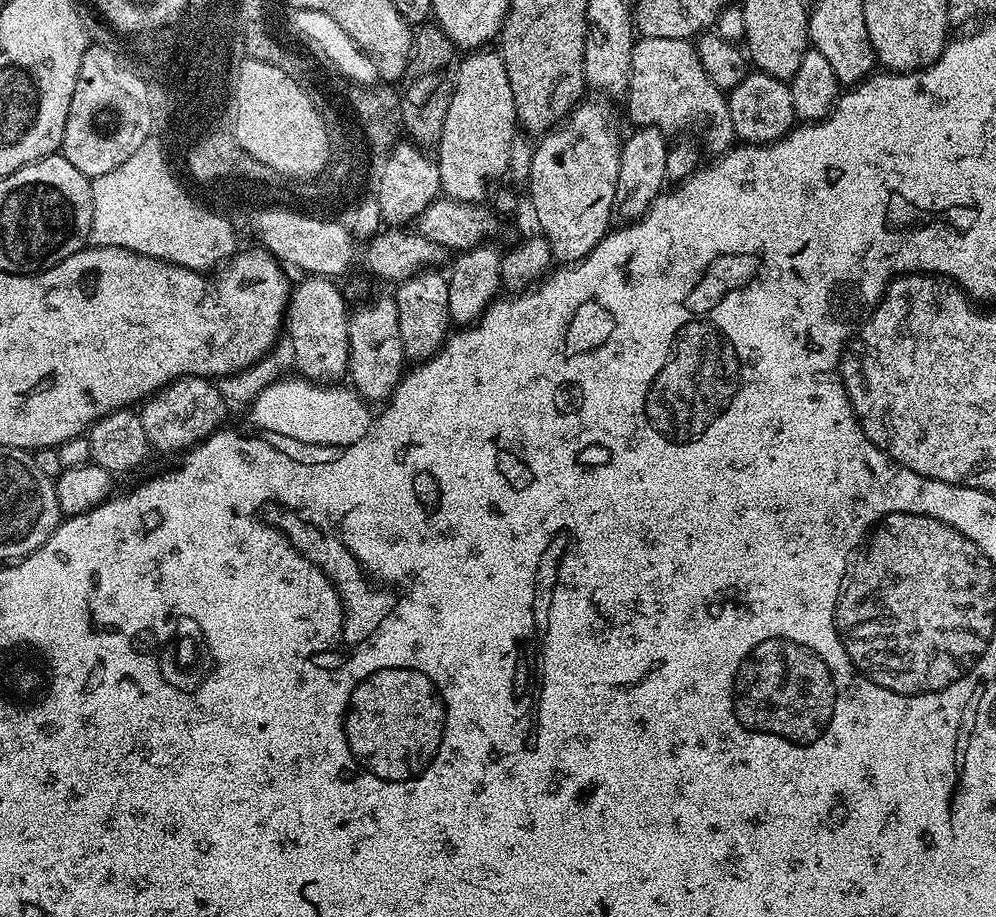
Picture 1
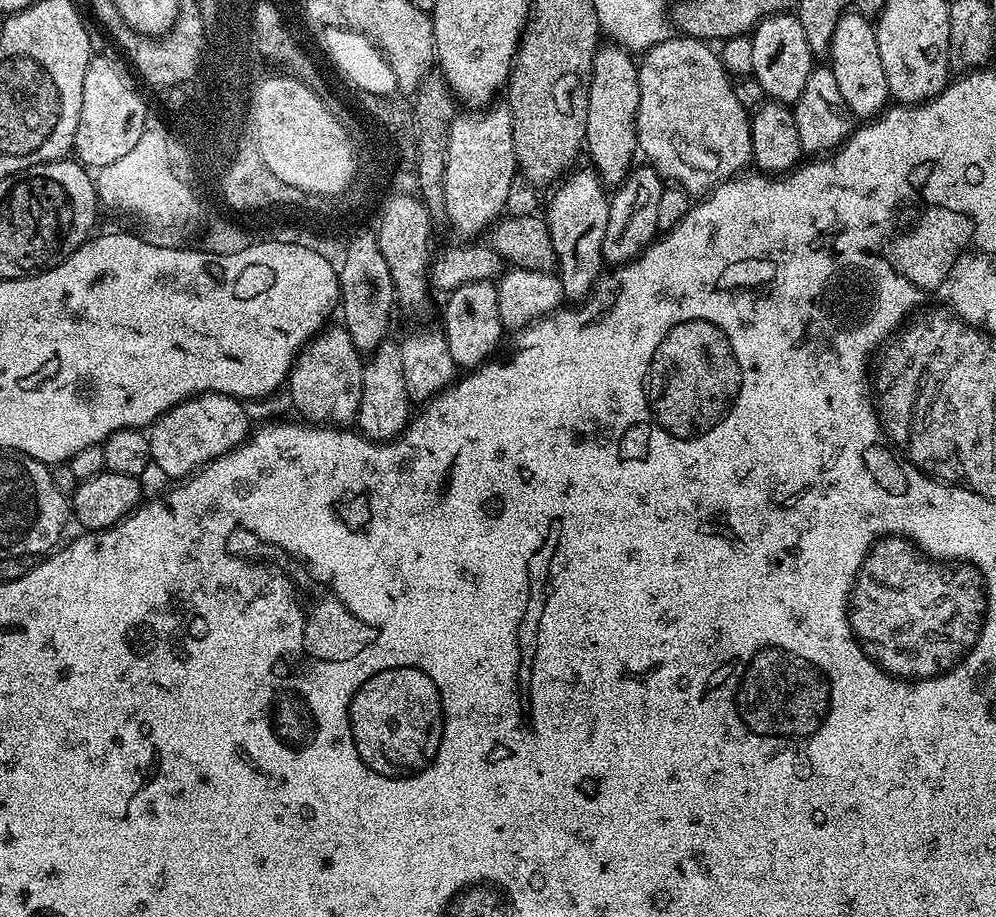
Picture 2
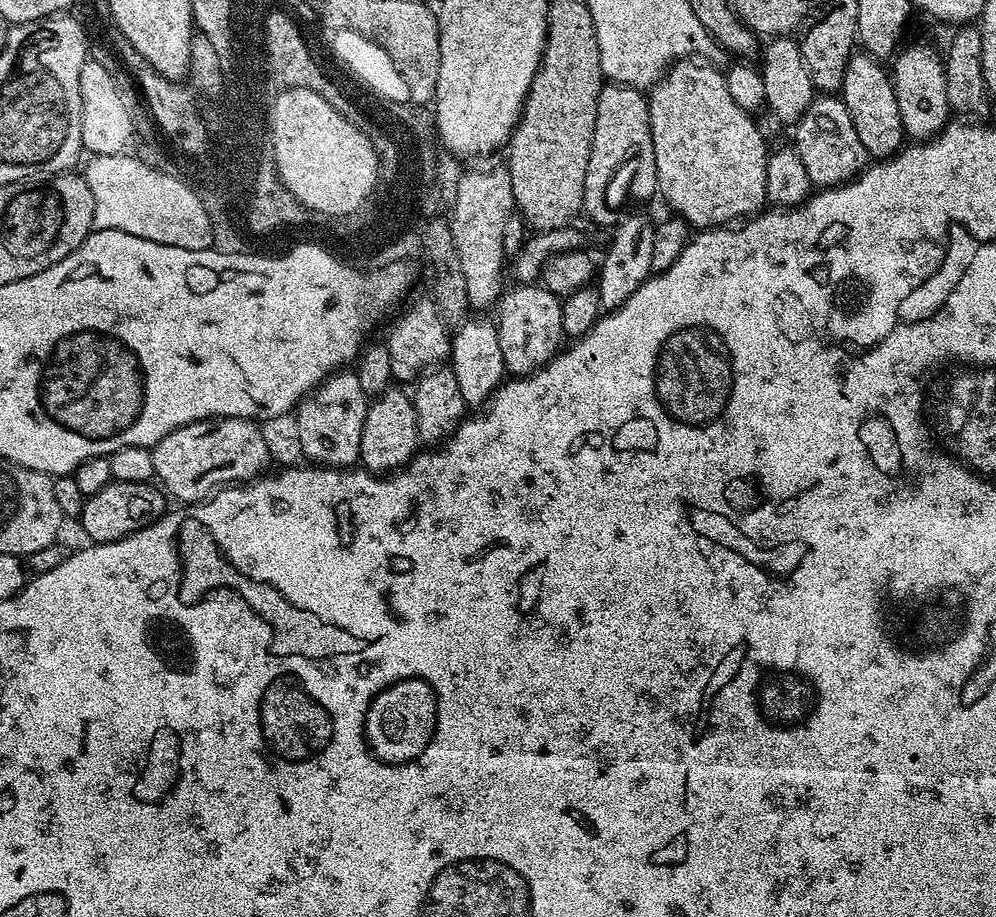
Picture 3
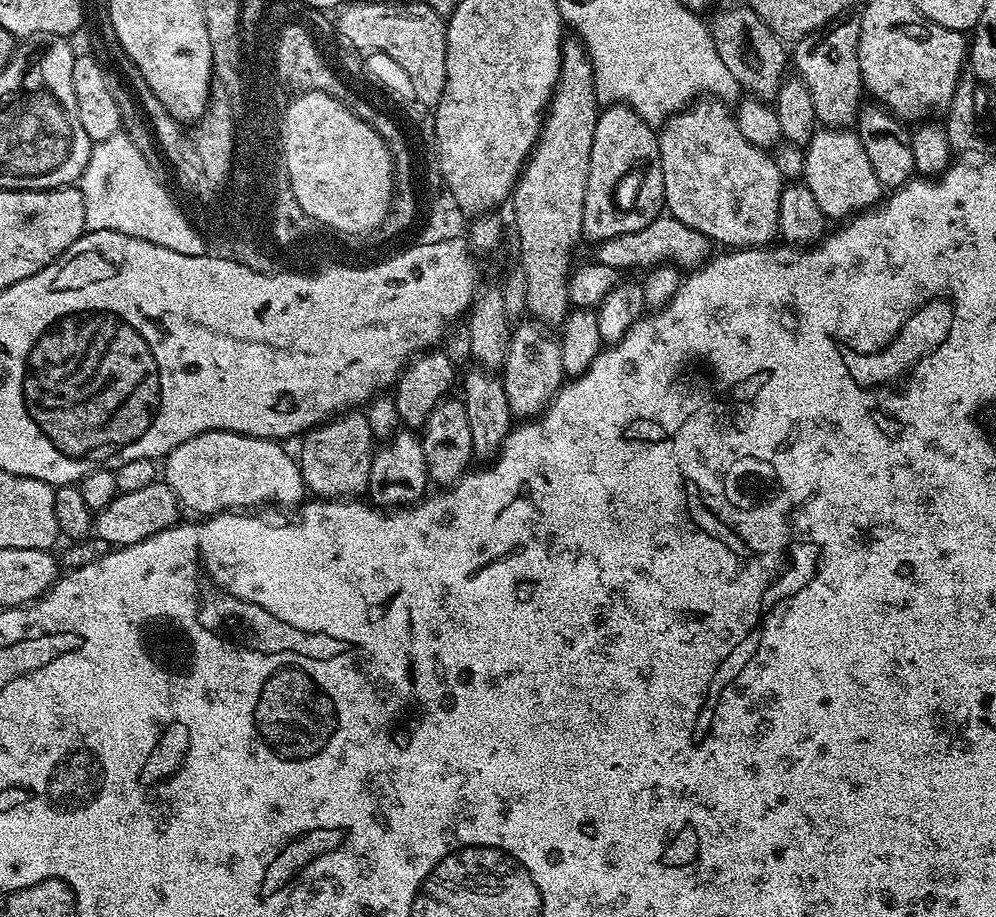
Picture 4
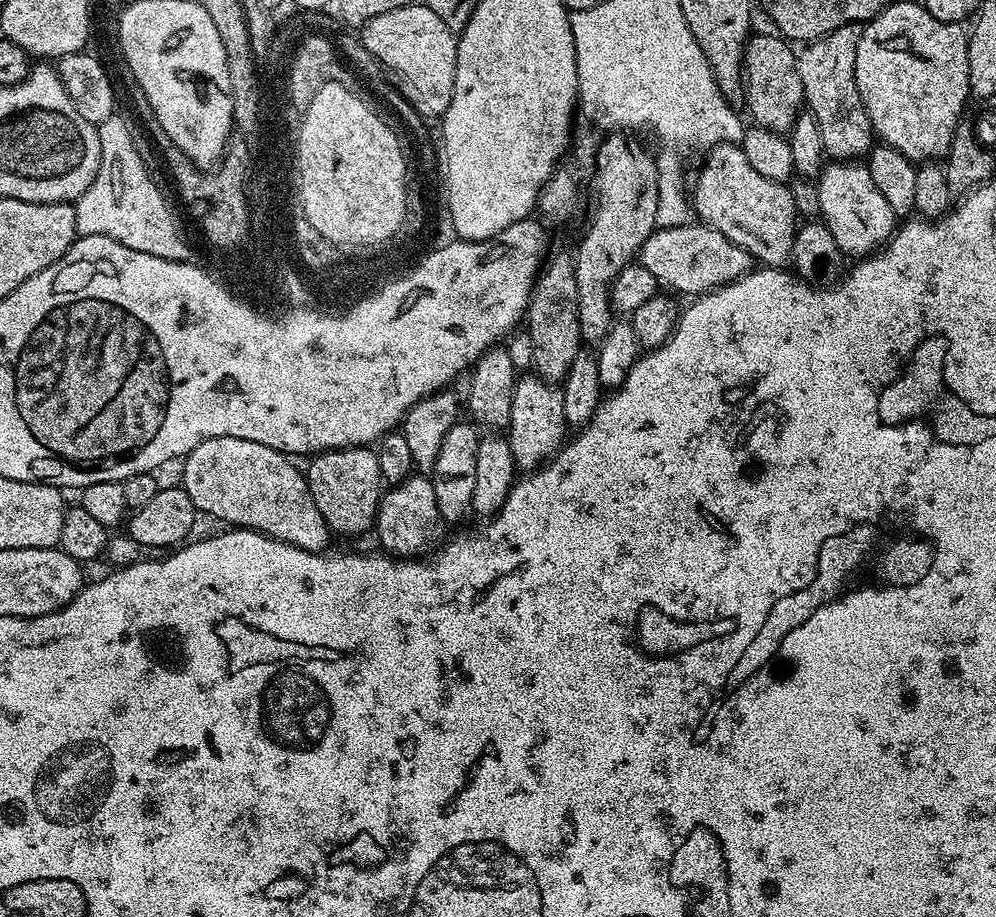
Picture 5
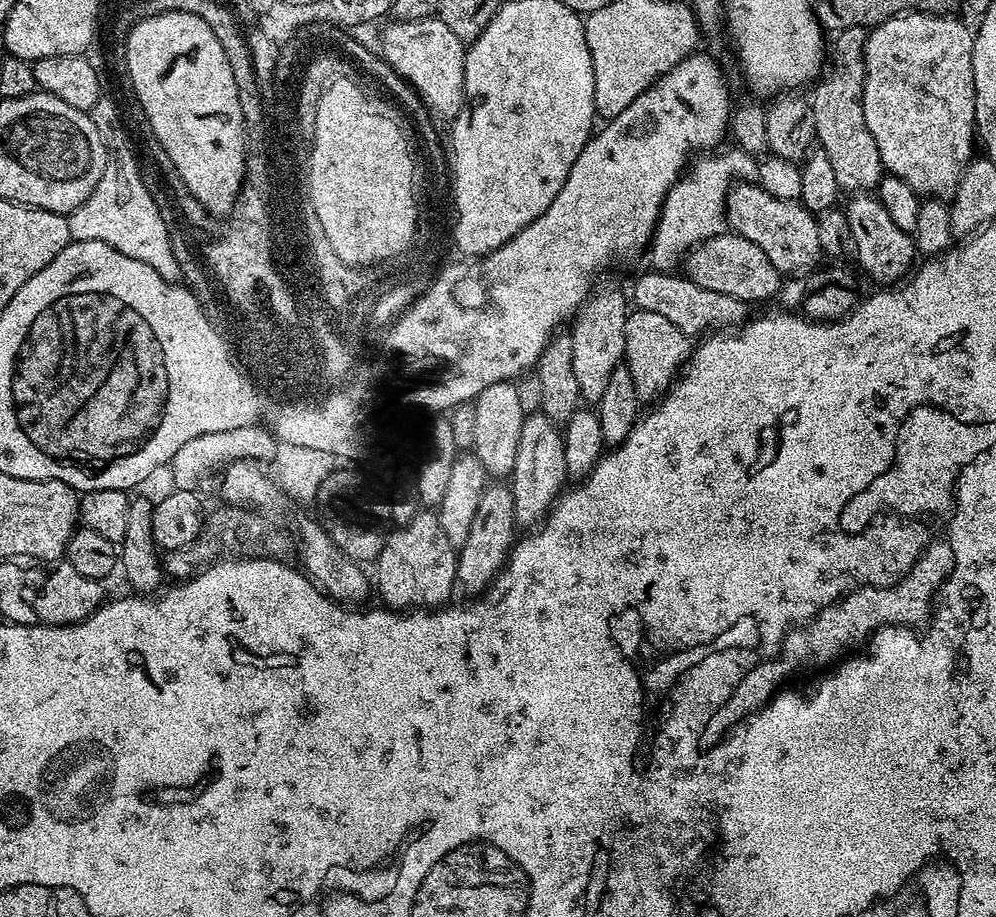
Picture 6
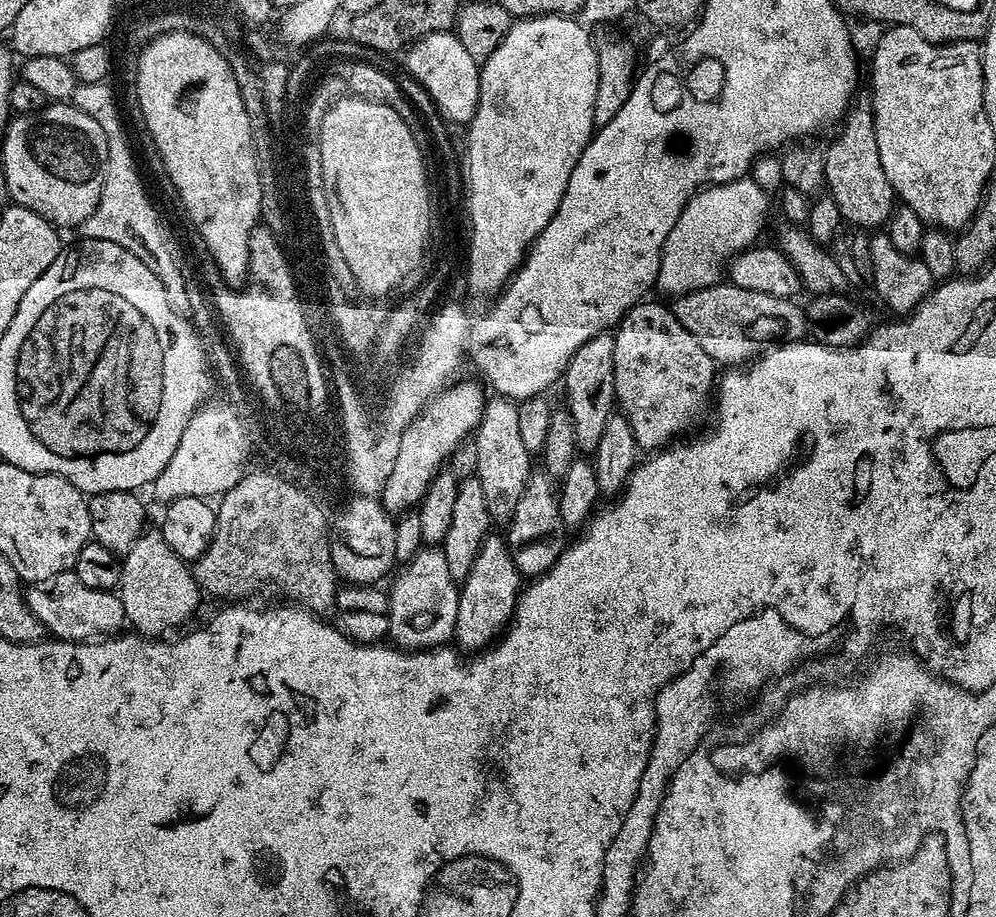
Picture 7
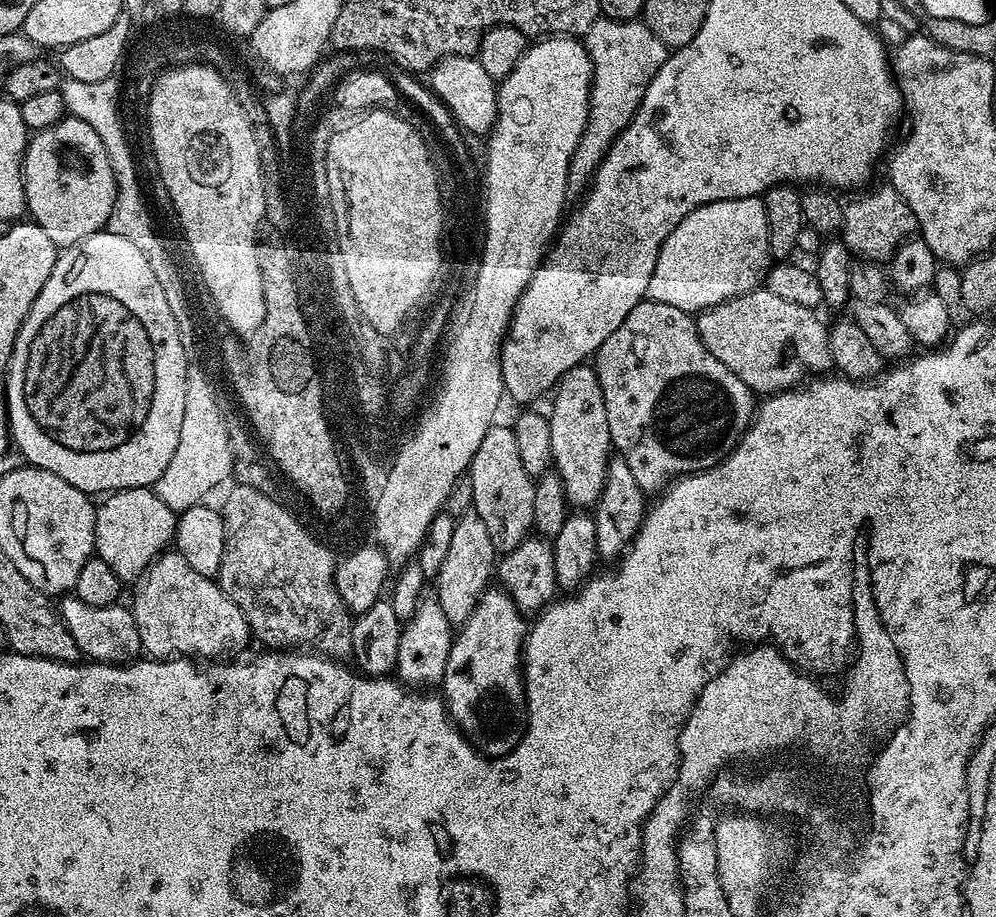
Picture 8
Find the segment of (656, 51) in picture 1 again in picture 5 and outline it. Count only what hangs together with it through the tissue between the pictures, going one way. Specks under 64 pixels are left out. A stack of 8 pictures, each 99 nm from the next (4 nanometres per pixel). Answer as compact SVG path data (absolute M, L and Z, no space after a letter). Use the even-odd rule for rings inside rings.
M718 144L703 158L704 169L697 174L696 185L690 188L690 203L695 215L718 230L718 234L726 234L730 242L742 246L742 250L752 255L753 261L770 268L787 265L792 258L792 241L796 238L798 227L798 213L789 185L758 174L750 166L740 144Z

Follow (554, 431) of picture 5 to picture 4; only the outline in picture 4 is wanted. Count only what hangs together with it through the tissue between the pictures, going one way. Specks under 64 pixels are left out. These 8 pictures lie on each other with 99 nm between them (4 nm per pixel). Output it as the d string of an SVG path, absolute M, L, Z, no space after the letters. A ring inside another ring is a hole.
M520 322L511 329L506 362L502 369L502 379L506 390L506 402L516 418L535 418L548 407L566 377L562 370L560 346L544 332L536 322Z

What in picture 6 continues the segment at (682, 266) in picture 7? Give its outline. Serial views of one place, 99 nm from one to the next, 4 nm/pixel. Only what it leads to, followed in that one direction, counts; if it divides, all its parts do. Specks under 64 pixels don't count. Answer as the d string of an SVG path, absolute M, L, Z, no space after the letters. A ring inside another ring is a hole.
M735 146L729 148L729 152L720 150L715 154L708 154L703 158L697 159L700 161L696 165L693 163L681 175L680 179L676 181L676 185L666 194L664 205L660 211L660 219L656 221L654 239L650 244L650 253L652 252L651 267L655 271L675 273L679 269L676 267L679 264L681 267L682 261L697 244L715 236L720 236L726 231L726 201L728 199L728 192L732 189L733 184L737 182L755 181L757 179L758 165L757 157L751 156L749 152L744 152Z

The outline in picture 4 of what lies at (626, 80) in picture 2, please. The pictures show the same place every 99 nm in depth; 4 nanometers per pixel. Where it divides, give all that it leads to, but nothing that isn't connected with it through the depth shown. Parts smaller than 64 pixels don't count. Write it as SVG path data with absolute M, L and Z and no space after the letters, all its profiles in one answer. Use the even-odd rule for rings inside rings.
M609 104L597 115L590 174L582 210L583 235L592 242L634 234L665 211L658 132L625 104Z

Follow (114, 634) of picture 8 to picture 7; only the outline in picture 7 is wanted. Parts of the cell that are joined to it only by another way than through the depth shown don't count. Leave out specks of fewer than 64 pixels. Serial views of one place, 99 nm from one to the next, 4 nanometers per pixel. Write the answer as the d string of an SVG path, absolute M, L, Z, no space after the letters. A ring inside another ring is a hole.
M74 570L29 583L26 588L26 603L42 622L45 633L58 640L88 642L93 638L119 633L123 629L120 627L125 627L126 624L119 595L112 590L89 588L79 580Z

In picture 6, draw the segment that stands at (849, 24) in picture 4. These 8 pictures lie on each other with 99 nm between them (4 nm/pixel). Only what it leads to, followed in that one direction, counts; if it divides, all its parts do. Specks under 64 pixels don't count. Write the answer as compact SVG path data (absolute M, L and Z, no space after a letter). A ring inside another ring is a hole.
M850 26L839 29L836 36L831 37L830 47L826 52L826 67L822 75L811 85L810 105L816 131L815 143L826 150L830 157L834 178L838 178L838 186L844 194L864 194L875 189L880 177L885 175L884 163L878 154L878 145L874 142L874 134L870 134L870 126L866 126L866 114L862 110L862 90L864 89L864 47L868 41L869 29L862 26Z

